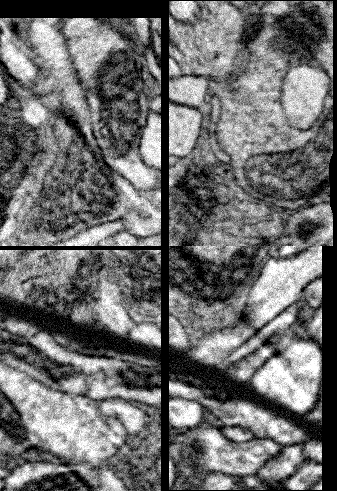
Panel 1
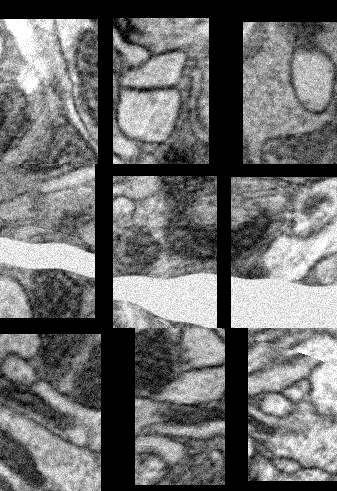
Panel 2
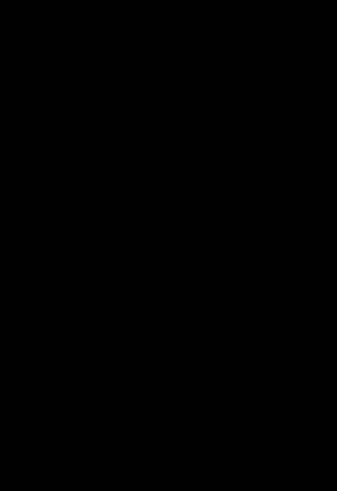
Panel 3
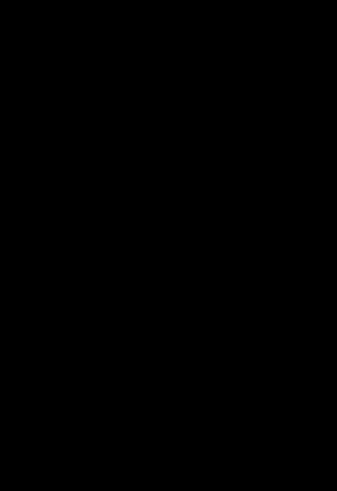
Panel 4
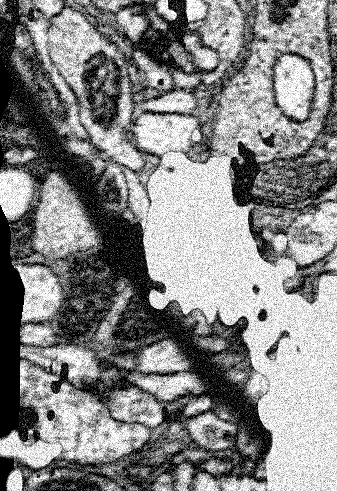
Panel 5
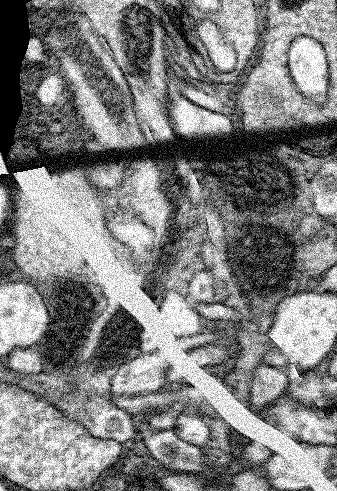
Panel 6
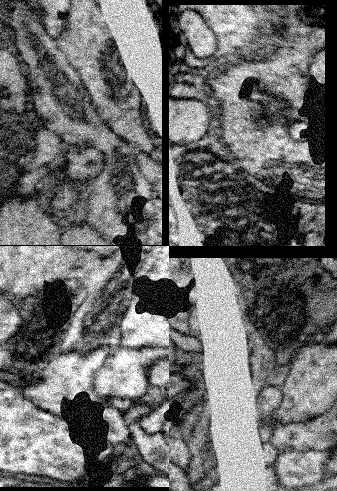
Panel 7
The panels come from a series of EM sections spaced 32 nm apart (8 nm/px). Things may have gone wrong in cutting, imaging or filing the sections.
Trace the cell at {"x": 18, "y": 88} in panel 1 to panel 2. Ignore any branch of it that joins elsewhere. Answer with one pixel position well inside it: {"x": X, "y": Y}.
{"x": 27, "y": 81}

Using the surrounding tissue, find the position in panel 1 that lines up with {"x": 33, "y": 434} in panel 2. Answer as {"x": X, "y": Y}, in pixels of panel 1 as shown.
{"x": 22, "y": 386}

